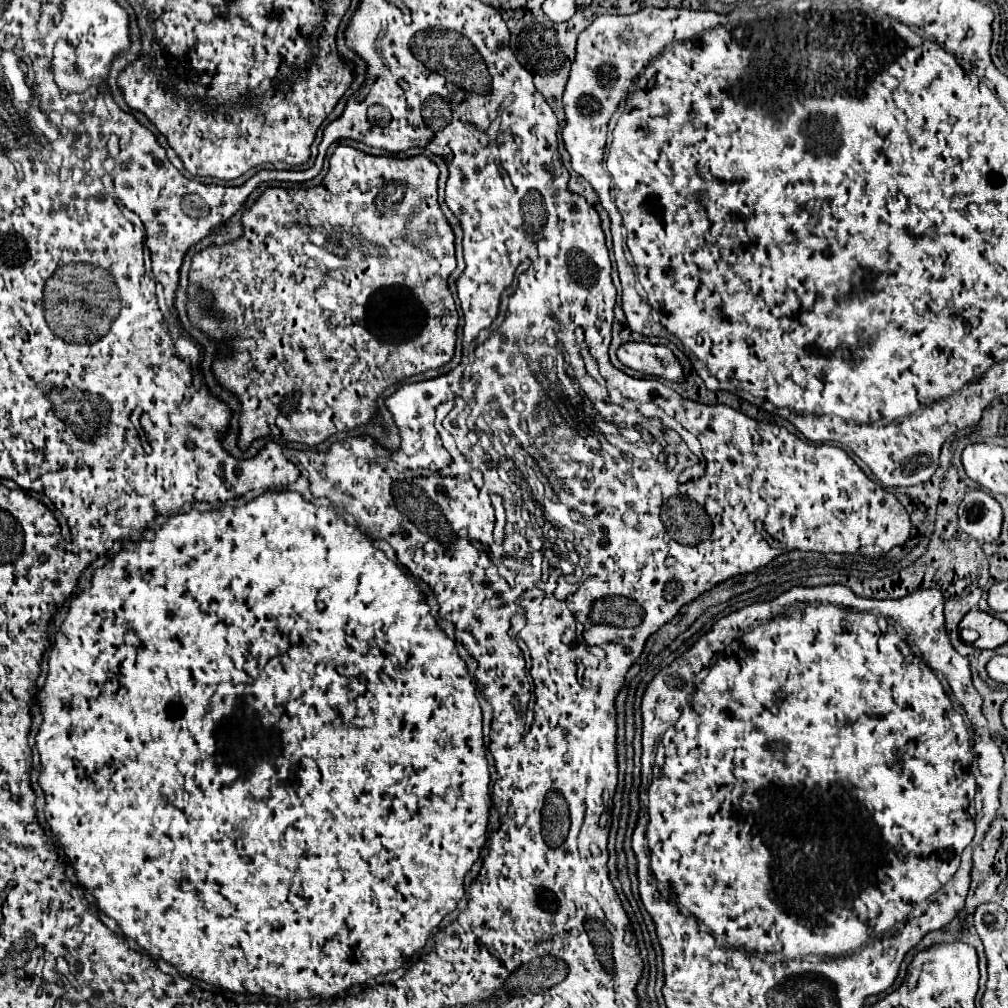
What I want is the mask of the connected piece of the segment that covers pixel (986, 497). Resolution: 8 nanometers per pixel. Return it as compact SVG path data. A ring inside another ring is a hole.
M968 489L958 507L958 523L960 529L978 543L994 541L1002 527L1002 507L990 493Z

